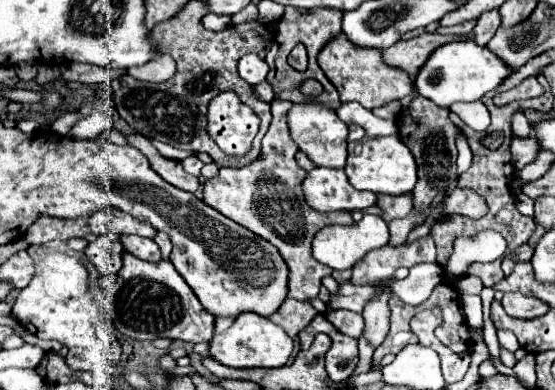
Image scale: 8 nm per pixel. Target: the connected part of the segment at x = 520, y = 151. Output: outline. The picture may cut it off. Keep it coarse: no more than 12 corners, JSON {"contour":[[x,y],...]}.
{"contour":[[513,134],[511,162],[523,168],[533,162],[537,142],[533,136]]}

